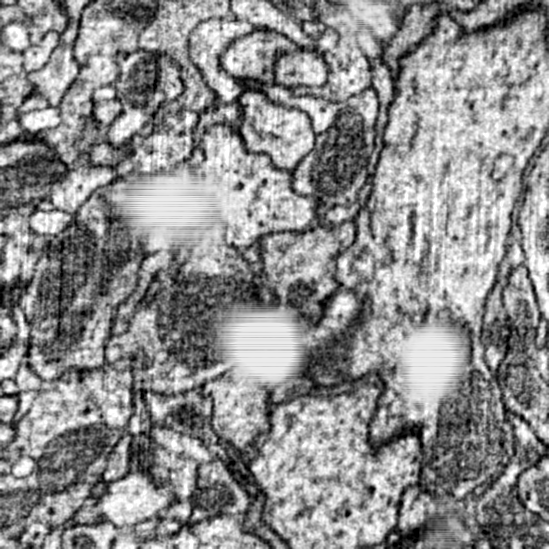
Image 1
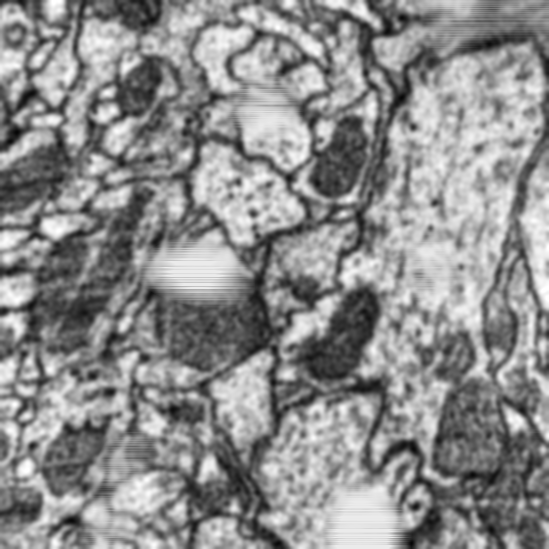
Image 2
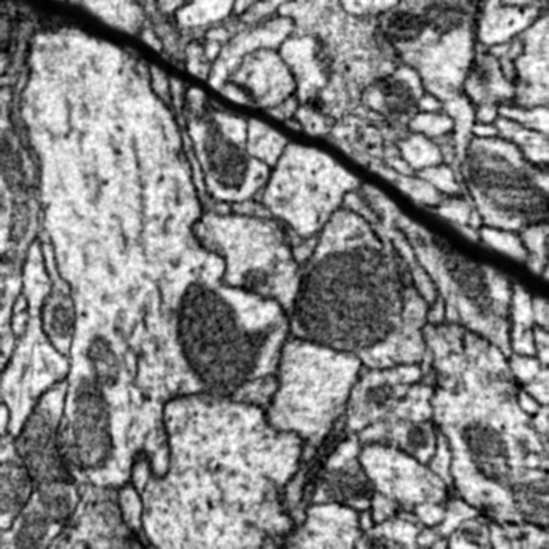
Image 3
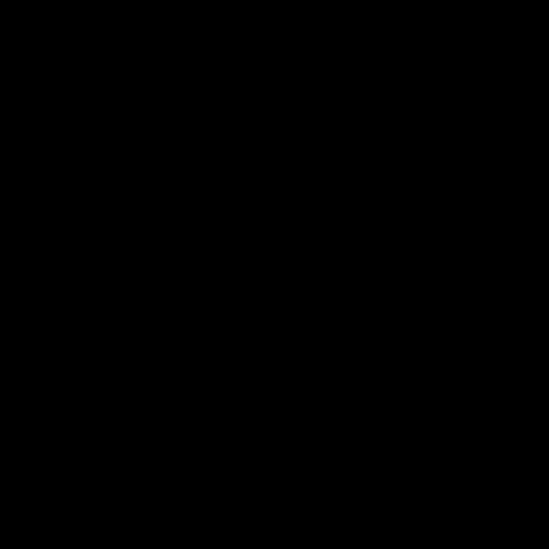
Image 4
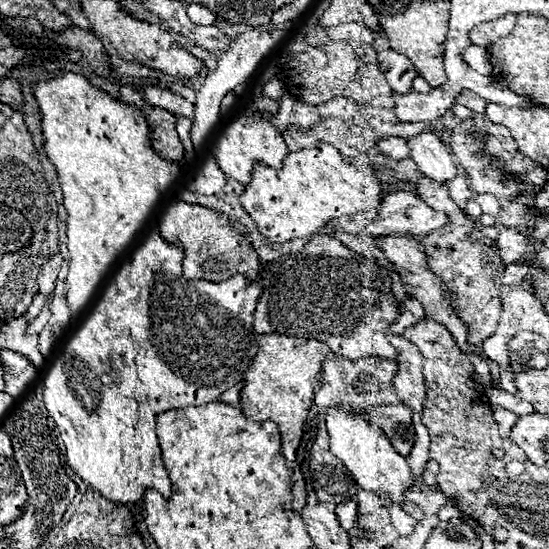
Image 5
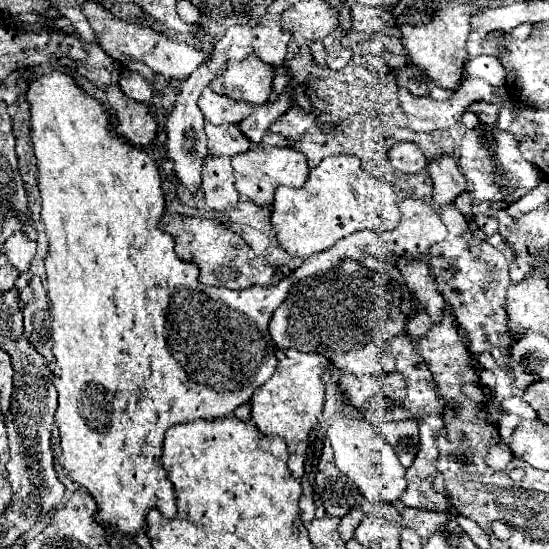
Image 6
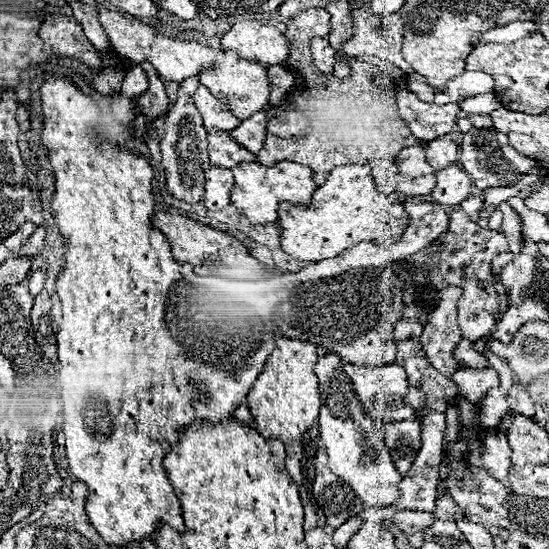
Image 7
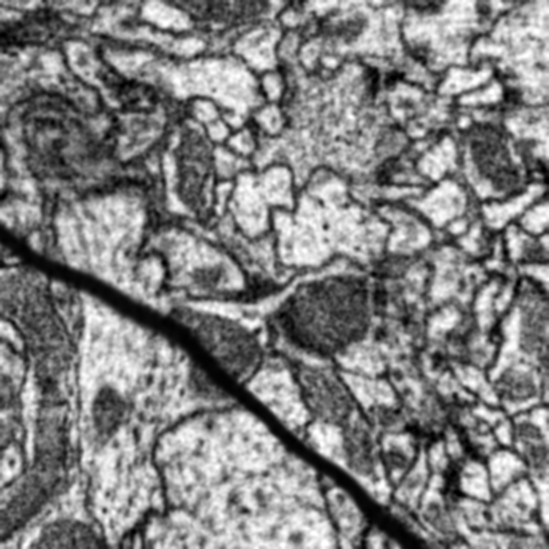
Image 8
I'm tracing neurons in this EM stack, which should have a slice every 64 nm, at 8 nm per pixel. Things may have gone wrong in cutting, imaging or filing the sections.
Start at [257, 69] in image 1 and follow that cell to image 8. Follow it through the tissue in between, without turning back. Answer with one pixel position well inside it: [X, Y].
[236, 92]

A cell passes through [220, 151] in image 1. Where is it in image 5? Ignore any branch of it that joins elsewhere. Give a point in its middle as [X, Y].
[317, 186]

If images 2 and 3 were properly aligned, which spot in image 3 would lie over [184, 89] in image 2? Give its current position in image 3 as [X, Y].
[349, 98]

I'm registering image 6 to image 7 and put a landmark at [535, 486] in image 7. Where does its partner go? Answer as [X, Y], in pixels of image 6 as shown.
[532, 484]

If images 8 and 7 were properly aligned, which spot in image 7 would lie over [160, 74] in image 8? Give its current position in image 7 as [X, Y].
[159, 57]

